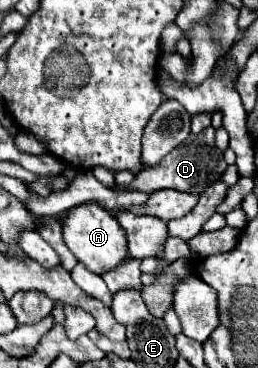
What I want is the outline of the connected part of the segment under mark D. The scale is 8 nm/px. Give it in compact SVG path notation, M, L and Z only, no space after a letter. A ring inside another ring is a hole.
M209 126L201 134L195 134L195 136L189 134L189 138L181 146L171 150L159 166L145 168L133 178L131 184L115 186L115 188L117 190L139 190L145 194L153 194L155 190L163 190L163 188L173 188L173 190L181 190L181 192L201 194L201 190L205 190L205 186L211 186L213 182L221 180L225 168L227 168L227 162L223 160L223 152L215 146L215 128Z

